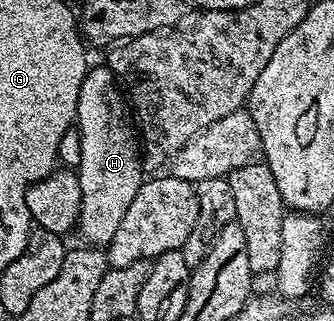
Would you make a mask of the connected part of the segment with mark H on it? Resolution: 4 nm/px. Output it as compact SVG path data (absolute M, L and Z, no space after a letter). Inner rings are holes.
M108 66L89 68L79 89L76 118L76 128L81 137L81 157L76 174L82 189L77 228L87 244L107 245L144 182L134 117L115 74Z

